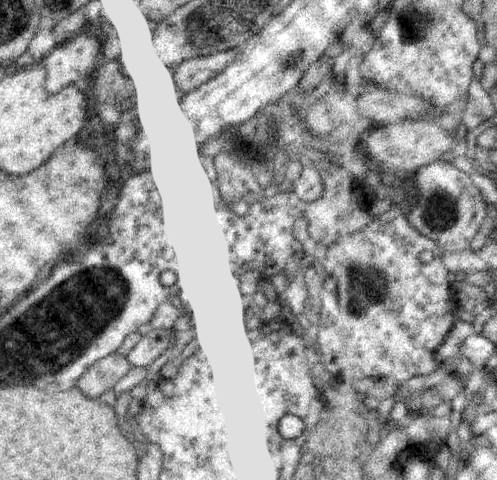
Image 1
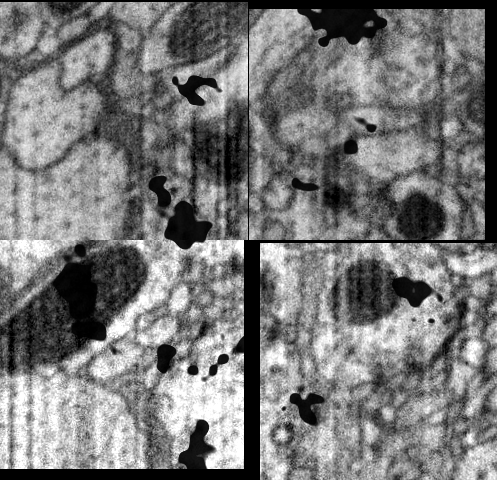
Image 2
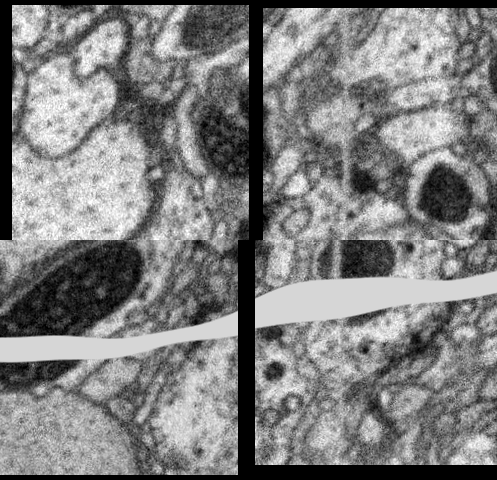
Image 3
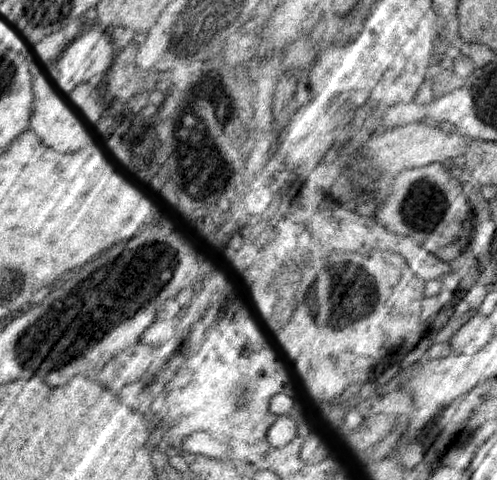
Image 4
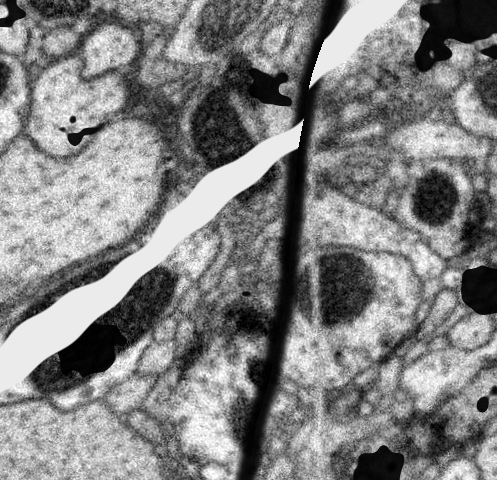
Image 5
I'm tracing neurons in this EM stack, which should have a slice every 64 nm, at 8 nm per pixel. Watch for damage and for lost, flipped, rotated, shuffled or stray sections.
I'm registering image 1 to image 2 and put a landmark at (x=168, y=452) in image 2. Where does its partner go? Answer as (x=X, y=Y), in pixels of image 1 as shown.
(x=155, y=469)

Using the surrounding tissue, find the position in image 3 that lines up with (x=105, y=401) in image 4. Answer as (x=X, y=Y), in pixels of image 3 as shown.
(x=86, y=414)

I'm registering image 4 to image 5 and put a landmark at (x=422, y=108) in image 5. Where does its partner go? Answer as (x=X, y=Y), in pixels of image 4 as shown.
(x=421, y=110)

